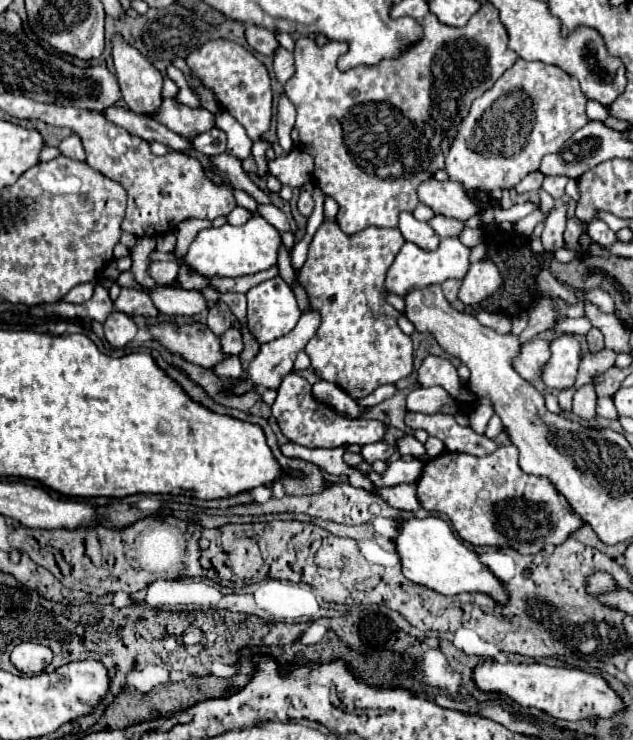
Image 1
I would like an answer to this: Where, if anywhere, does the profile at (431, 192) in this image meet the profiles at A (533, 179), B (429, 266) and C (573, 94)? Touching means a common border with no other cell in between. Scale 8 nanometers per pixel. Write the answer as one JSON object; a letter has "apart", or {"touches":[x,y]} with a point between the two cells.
{"A":"apart","B":"apart","C":{"touches":[462,184]}}

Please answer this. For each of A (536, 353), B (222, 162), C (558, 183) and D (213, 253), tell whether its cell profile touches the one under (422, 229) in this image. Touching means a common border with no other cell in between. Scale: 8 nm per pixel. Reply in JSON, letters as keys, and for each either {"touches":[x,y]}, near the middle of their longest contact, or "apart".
{"A":"apart","B":"apart","C":"apart","D":"apart"}

